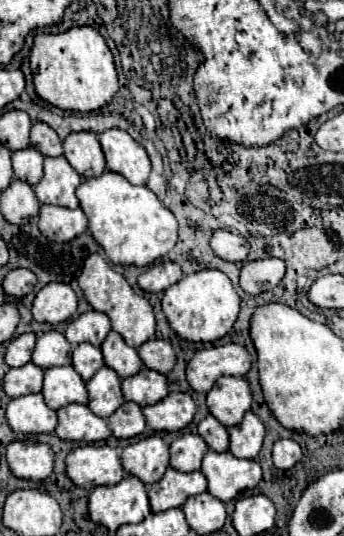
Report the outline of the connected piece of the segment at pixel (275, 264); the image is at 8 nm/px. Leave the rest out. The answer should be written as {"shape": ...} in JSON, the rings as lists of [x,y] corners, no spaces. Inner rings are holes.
{"shape":[[[264,258],[244,264],[240,270],[240,288],[248,294],[262,294],[278,286],[284,278],[286,264],[278,258]]]}

